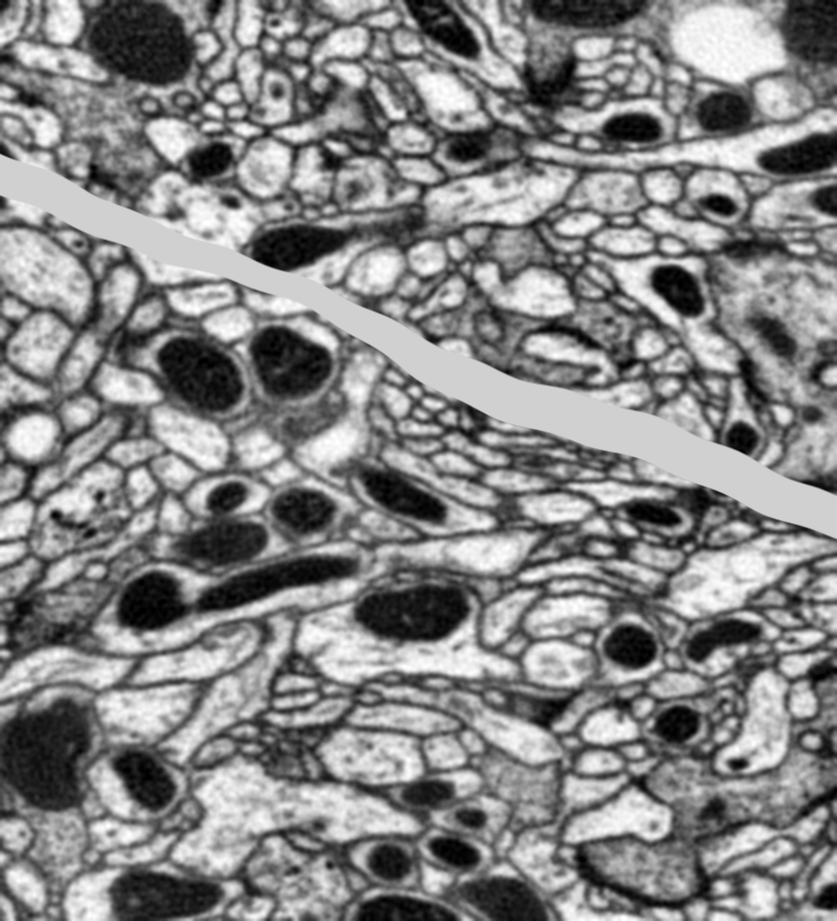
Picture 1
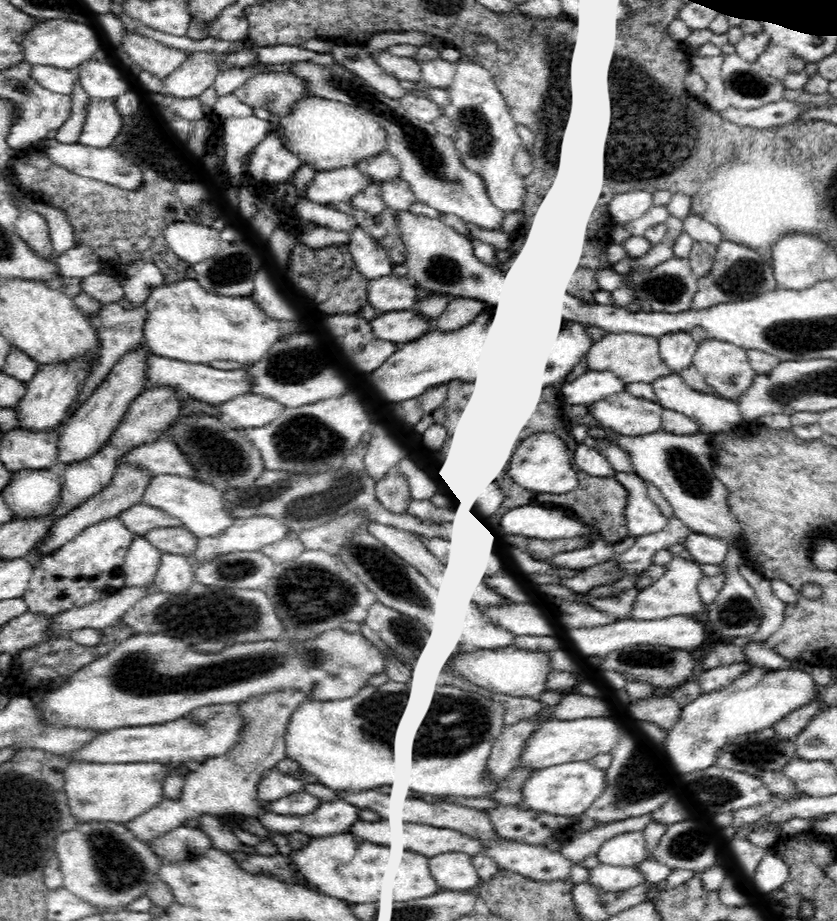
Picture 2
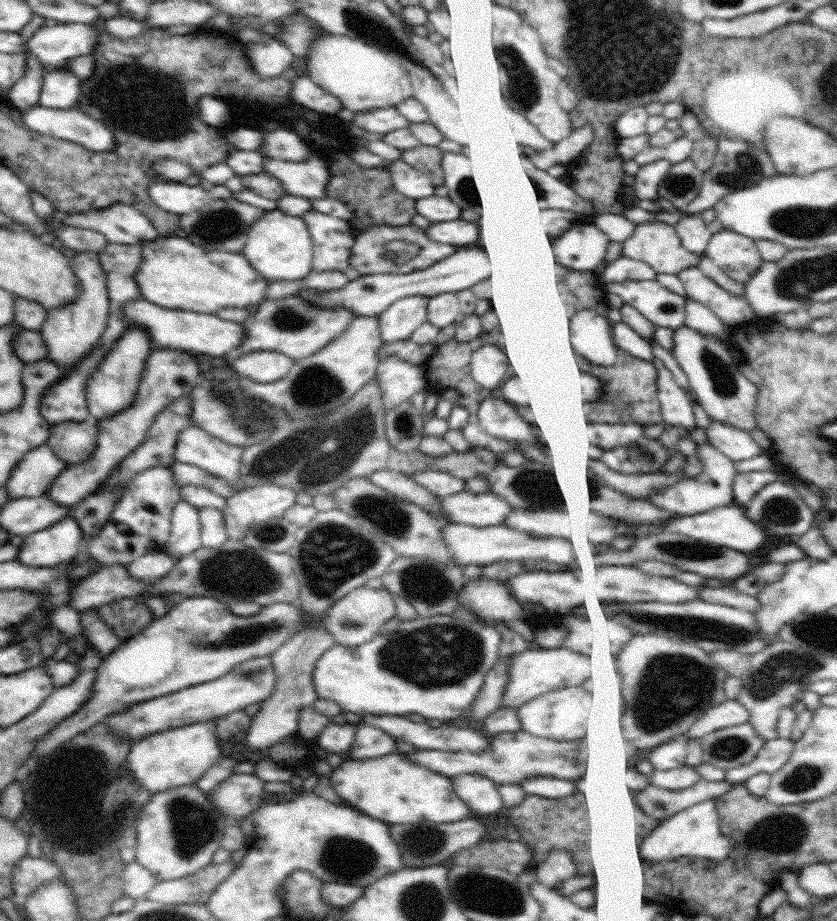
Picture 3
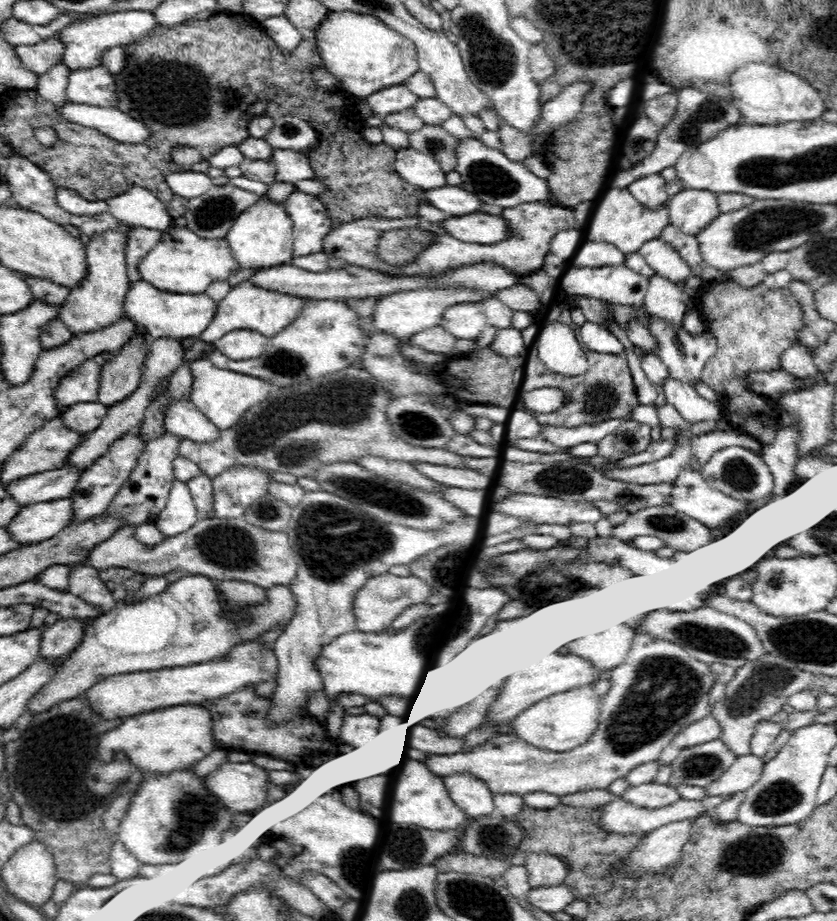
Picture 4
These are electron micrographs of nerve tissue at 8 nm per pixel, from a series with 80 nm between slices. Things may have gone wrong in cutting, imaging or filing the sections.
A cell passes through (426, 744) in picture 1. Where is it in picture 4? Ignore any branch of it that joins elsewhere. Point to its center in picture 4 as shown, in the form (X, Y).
(472, 796)

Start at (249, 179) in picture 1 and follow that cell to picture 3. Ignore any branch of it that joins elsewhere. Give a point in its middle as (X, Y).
(281, 250)

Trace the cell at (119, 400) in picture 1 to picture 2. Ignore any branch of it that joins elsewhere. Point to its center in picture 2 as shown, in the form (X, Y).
(162, 457)

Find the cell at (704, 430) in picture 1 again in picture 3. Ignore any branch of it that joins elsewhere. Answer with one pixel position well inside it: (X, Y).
(713, 488)

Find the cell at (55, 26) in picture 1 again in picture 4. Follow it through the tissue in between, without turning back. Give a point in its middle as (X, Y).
(90, 87)

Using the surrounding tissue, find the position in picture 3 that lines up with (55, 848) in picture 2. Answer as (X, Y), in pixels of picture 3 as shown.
(128, 820)

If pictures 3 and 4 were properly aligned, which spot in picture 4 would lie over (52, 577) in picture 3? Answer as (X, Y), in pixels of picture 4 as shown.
(50, 544)

